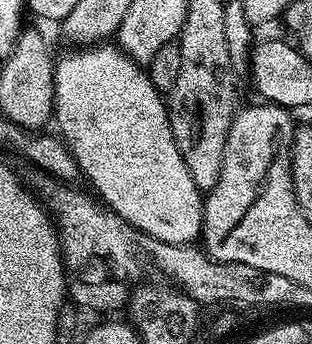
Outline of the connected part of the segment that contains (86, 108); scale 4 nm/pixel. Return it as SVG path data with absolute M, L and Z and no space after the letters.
M101 42L91 46L80 46L75 50L68 50L64 57L55 61L54 70L54 128L64 145L68 148L69 154L74 162L80 167L80 176L92 183L91 191L107 206L114 214L118 214L130 226L134 226L137 232L145 236L153 236L155 240L161 240L167 244L195 245L201 239L204 230L204 196L200 188L194 186L194 178L190 178L190 170L186 170L186 162L182 162L182 154L174 142L172 127L168 121L168 105L161 89L156 88L149 78L147 71L141 65L136 64L128 57L120 47L112 42Z

